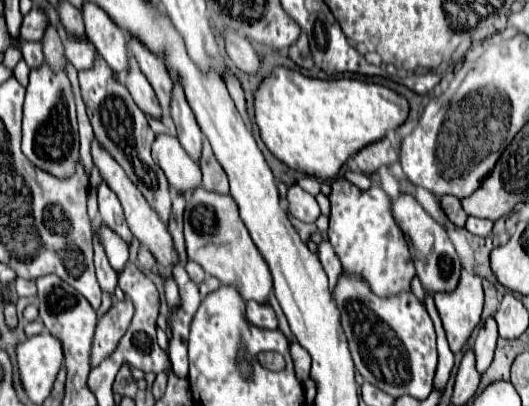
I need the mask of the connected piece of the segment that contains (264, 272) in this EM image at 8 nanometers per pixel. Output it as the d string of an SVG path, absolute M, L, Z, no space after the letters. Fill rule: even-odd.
M197 188L185 208L185 244L187 256L195 260L209 276L219 278L227 286L235 286L245 300L269 304L273 280L263 256L255 248L247 226L243 224L235 200Z

